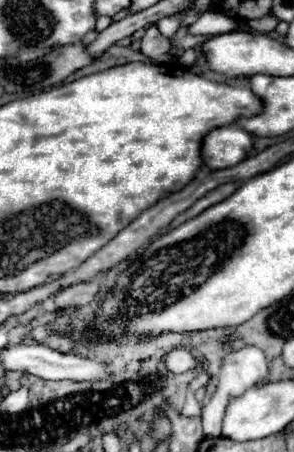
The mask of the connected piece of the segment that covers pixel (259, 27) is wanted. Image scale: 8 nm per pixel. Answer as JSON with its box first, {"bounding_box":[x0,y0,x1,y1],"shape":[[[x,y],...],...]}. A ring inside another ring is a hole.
{"bounding_box":[247,17,277,33],"shape":[[[261,17],[261,19],[253,19],[253,21],[247,21],[249,23],[249,27],[253,29],[253,31],[259,31],[259,33],[271,33],[271,31],[275,31],[275,27],[277,27],[277,17]]]}

